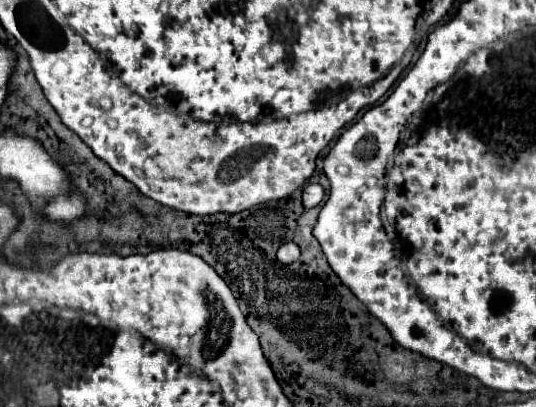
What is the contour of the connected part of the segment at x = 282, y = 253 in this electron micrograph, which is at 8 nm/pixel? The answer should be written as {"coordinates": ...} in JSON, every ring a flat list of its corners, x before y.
{"coordinates":[[293,241,283,243,283,245,279,247,279,251,277,251,277,259,279,259,283,265,289,265,289,263,297,261,297,257,299,257,299,247,297,247]]}

